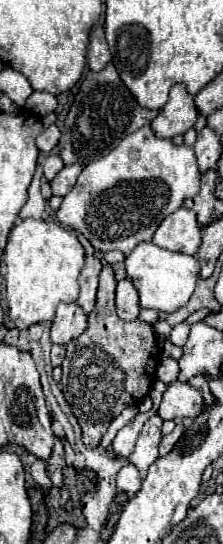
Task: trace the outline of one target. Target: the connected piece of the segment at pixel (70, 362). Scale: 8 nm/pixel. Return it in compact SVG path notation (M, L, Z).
M106 264L100 272L96 306L88 314L88 328L66 346L68 352L62 362L62 392L82 426L84 444L88 448L100 444L110 422L124 408L136 406L150 392L160 364L160 346L154 328L140 320L120 320L114 306L114 292L116 278Z

